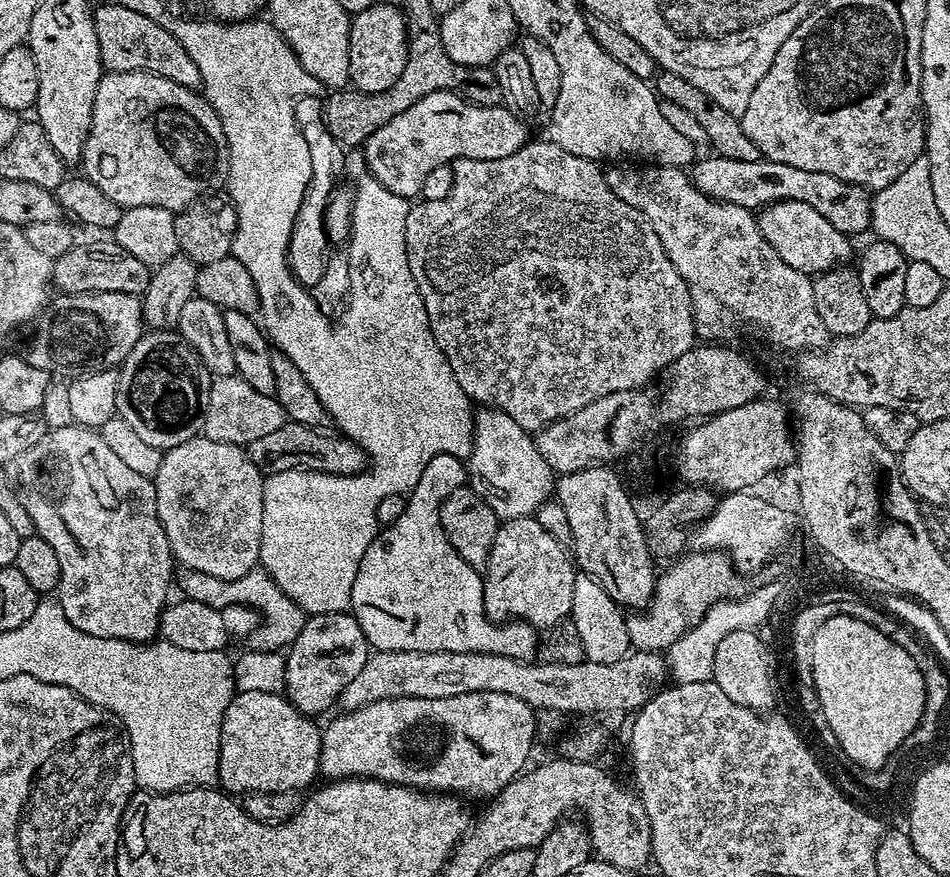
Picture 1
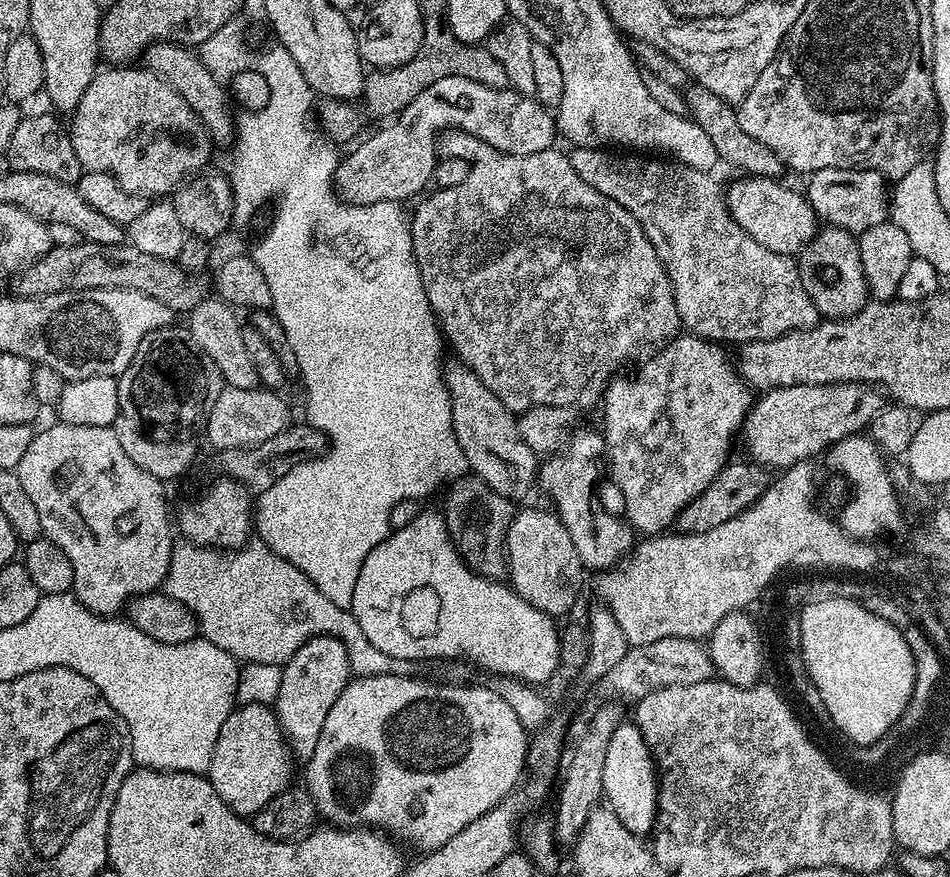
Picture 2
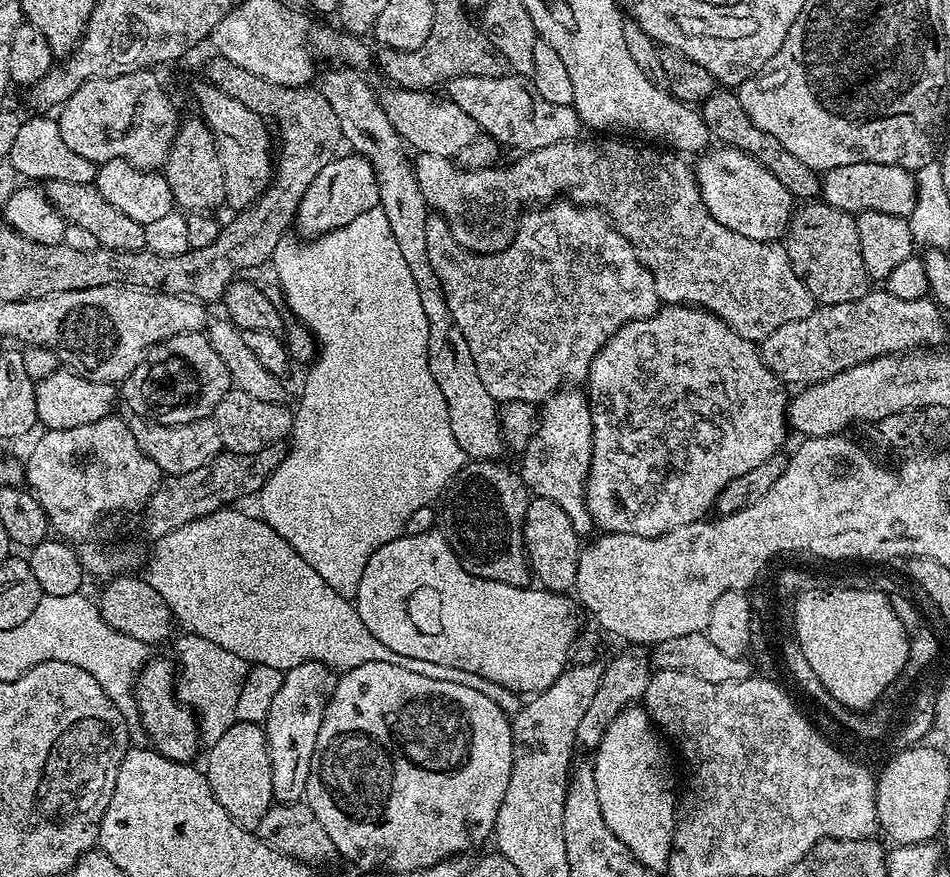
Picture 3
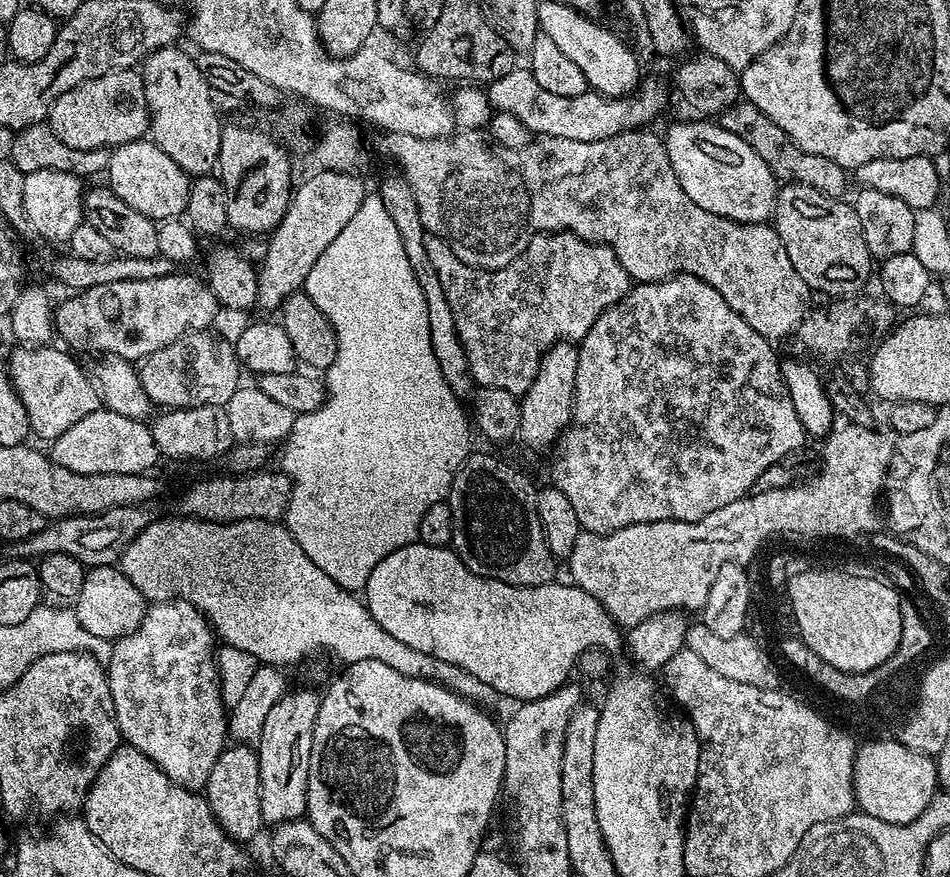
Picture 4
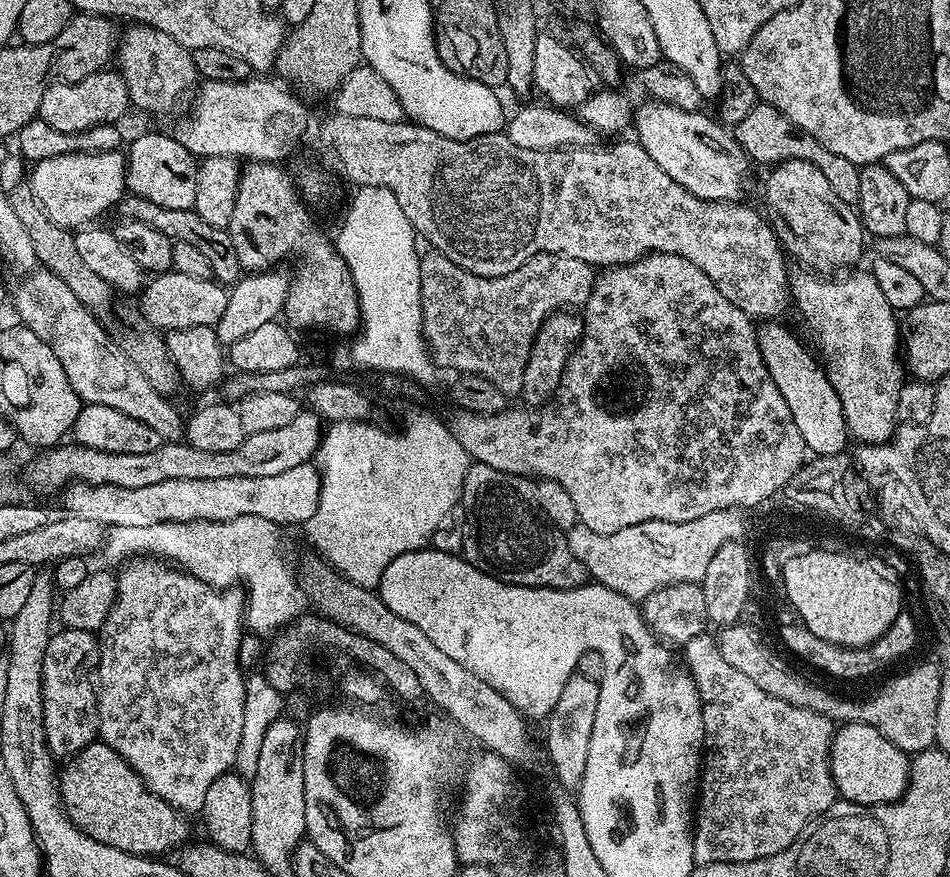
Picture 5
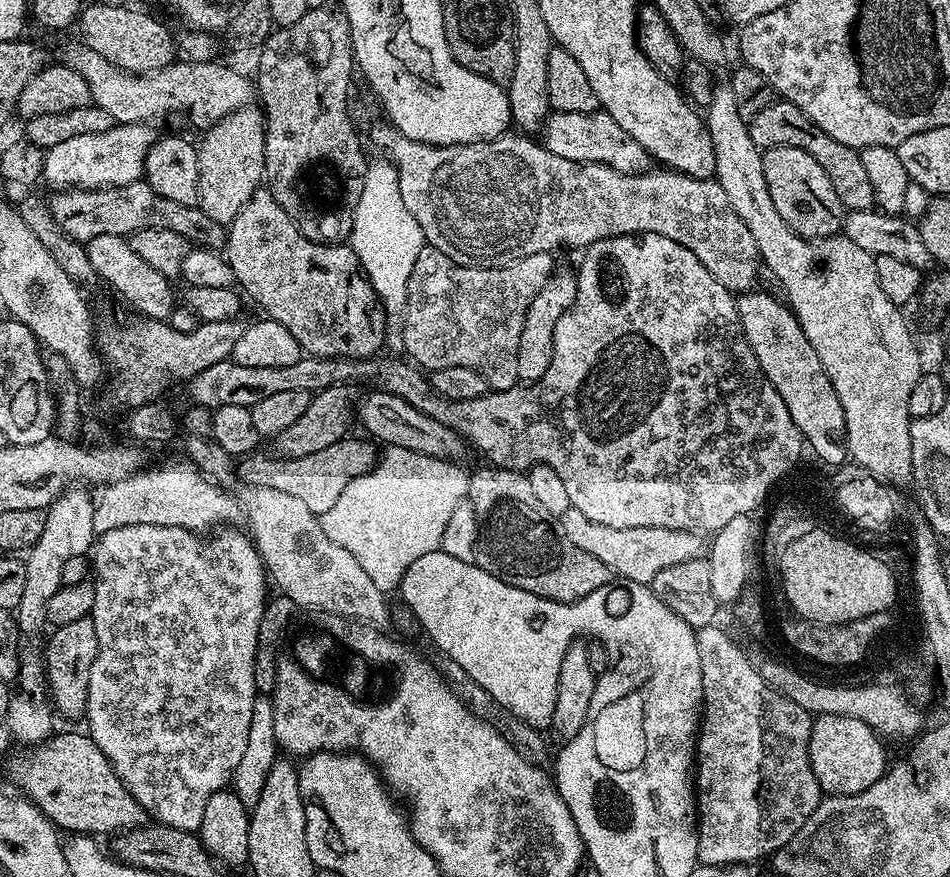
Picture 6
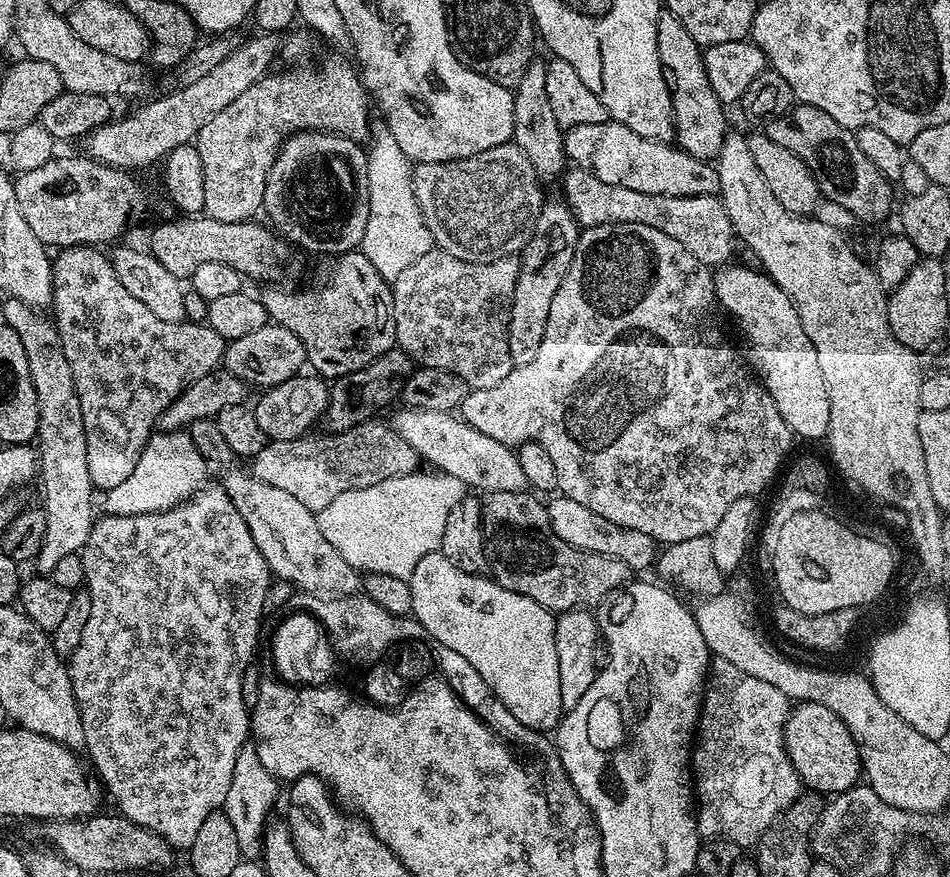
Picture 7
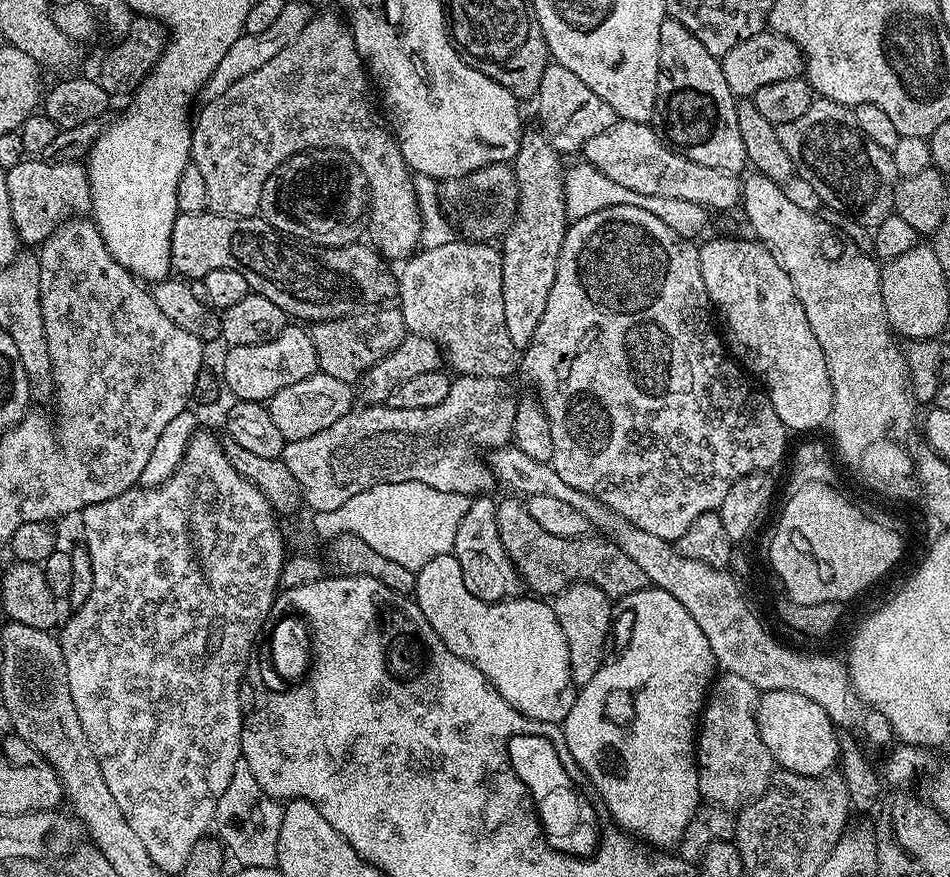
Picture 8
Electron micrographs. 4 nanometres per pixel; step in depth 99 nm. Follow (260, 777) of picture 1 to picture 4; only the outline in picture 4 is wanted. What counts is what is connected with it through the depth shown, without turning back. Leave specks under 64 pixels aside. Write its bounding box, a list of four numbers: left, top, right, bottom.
[202,743,265,842]

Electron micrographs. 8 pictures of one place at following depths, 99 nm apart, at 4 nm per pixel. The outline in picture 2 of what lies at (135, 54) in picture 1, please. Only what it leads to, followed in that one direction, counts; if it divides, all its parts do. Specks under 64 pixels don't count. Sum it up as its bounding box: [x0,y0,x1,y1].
[142,40,236,145]

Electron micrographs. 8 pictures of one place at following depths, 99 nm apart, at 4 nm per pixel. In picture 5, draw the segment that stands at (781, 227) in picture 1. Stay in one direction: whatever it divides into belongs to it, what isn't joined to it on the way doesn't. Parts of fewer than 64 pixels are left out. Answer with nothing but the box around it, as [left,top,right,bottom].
[635,99,750,202]

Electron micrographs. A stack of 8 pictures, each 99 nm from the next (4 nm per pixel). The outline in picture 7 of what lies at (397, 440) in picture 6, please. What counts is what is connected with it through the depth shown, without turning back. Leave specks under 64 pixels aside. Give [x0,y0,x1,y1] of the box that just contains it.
[390,406,529,493]

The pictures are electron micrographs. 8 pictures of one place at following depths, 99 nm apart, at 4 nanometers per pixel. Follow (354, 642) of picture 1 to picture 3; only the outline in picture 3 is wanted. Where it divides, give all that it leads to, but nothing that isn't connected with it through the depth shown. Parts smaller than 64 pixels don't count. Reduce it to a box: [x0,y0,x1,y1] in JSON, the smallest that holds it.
[262,662,338,804]

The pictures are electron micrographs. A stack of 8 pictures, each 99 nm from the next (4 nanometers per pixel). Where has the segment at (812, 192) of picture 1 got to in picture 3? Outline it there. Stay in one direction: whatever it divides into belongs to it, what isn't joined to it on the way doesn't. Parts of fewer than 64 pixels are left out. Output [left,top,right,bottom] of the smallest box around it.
[822,162,916,217]

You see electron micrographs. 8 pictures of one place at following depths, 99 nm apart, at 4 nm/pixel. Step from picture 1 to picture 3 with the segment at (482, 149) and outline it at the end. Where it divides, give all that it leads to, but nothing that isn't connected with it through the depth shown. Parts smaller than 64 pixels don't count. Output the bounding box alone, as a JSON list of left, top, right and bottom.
[295,74,582,238]

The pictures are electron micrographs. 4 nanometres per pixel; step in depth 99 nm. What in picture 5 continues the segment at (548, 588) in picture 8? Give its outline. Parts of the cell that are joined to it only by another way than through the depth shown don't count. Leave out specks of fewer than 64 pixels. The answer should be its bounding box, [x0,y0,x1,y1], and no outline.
[460,463,589,590]

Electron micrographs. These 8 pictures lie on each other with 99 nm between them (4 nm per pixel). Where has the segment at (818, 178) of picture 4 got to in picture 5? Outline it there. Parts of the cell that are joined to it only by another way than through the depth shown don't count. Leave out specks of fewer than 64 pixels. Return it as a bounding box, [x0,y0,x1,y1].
[734,102,860,206]

